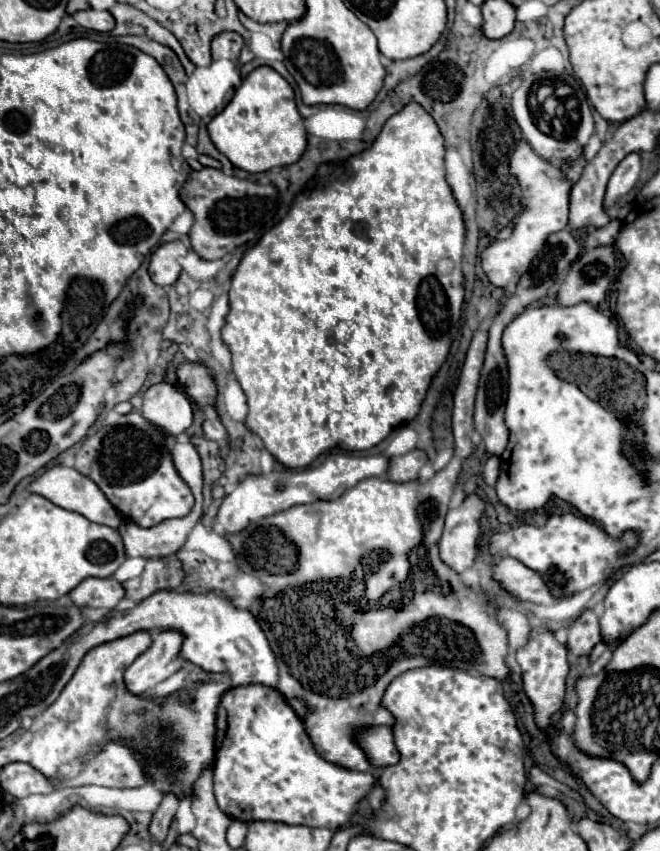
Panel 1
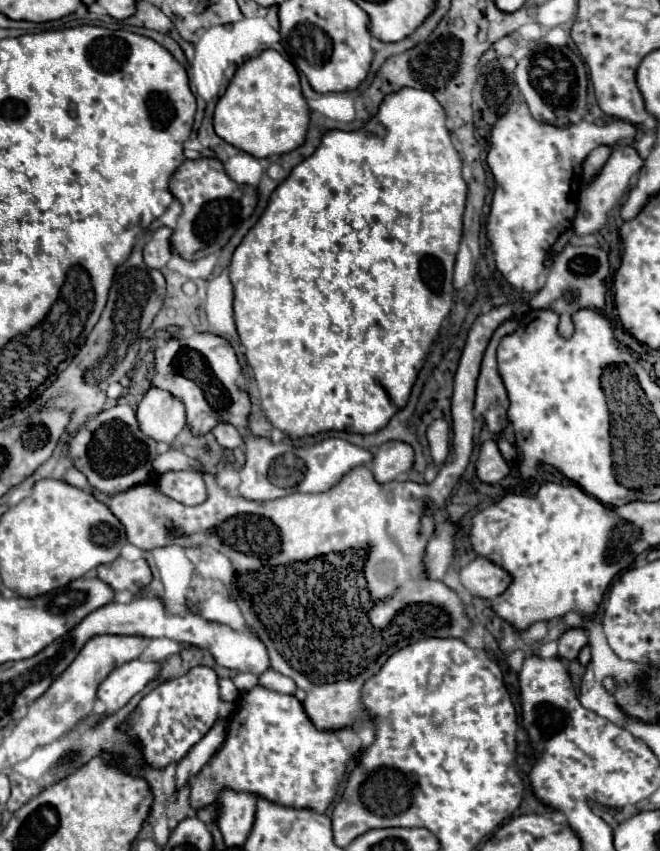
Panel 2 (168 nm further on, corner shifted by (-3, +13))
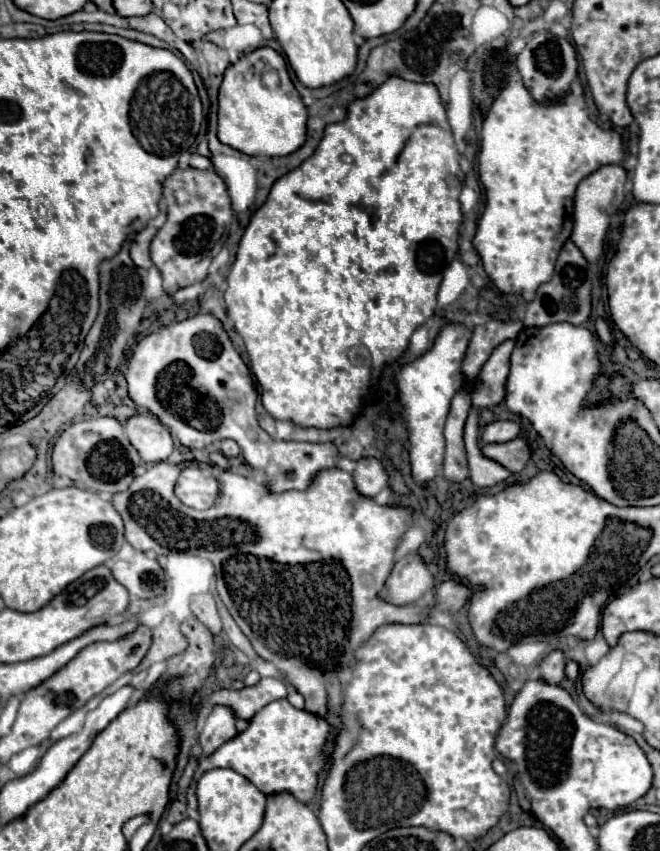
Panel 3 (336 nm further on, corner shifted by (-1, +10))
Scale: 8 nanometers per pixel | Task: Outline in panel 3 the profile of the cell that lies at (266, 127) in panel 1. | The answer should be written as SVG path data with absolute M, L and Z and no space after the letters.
M258 48L228 66L218 94L218 140L248 156L288 156L306 140L306 106L294 88L284 58L274 48Z

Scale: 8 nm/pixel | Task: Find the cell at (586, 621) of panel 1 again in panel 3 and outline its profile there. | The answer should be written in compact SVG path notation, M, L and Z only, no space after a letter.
M558 650L550 652L540 662L540 680L544 680L546 684L560 684L560 680L564 678L564 666L566 666L564 654Z

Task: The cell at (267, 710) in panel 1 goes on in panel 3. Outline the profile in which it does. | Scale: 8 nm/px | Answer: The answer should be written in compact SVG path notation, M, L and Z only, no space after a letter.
M286 698L274 700L264 706L252 720L250 726L222 744L212 756L200 760L194 780L187 791L187 806L196 810L196 782L198 778L214 768L232 768L246 776L266 796L278 792L290 792L300 802L310 802L316 792L318 774L324 768L322 748L330 734L330 724L306 710L294 708Z

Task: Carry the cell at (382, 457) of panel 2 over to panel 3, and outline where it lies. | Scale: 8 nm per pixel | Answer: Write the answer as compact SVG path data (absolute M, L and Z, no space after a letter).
M376 458L358 460L352 476L354 476L356 492L368 498L374 498L382 488L388 486L388 476Z

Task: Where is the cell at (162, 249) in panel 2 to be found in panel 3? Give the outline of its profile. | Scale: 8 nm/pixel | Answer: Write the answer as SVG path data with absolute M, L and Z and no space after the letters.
M144 226L134 236L134 242L130 246L130 256L132 256L134 264L140 266L140 268L150 268L152 266L152 260L150 260L150 242L152 242L154 234L156 234L154 226Z

